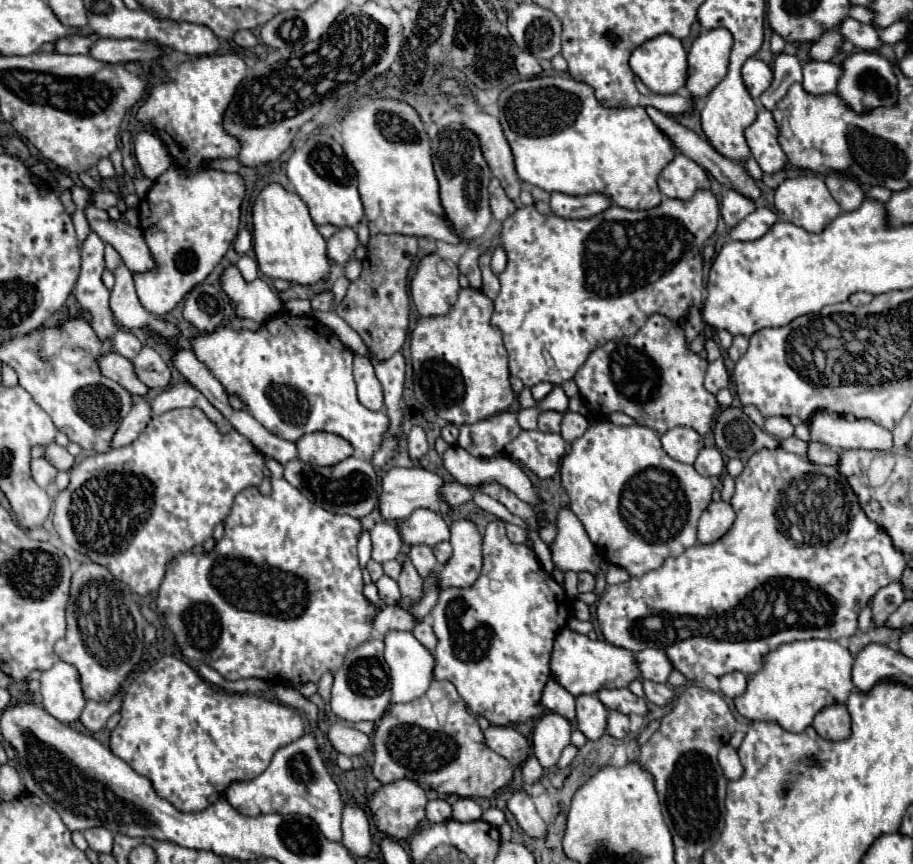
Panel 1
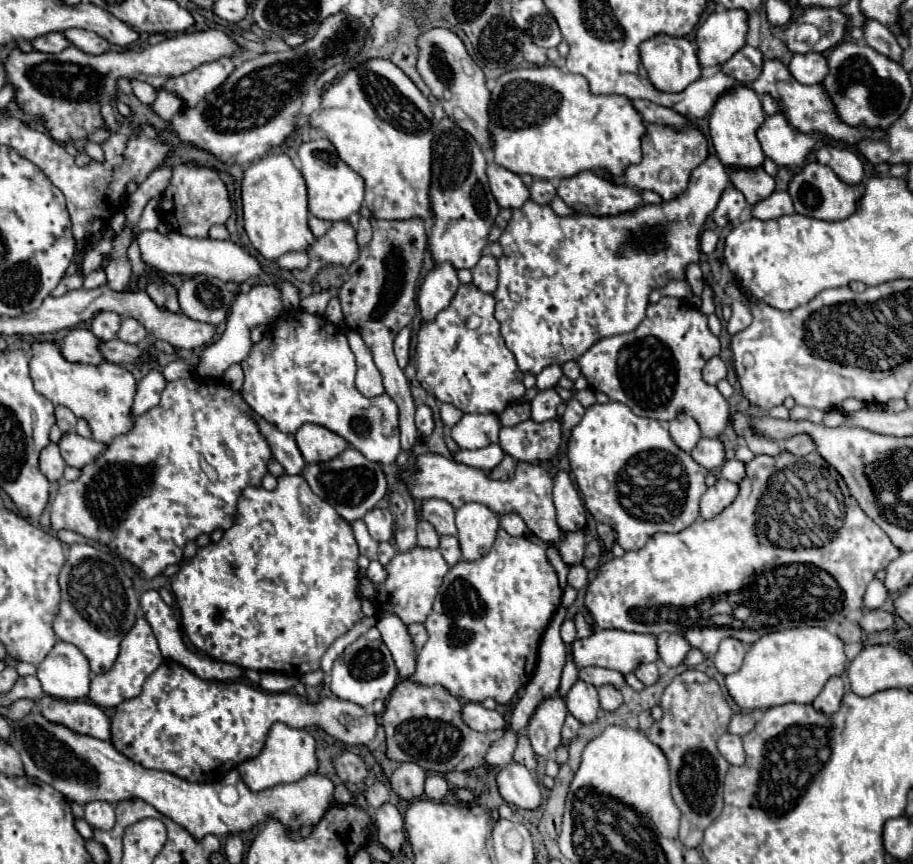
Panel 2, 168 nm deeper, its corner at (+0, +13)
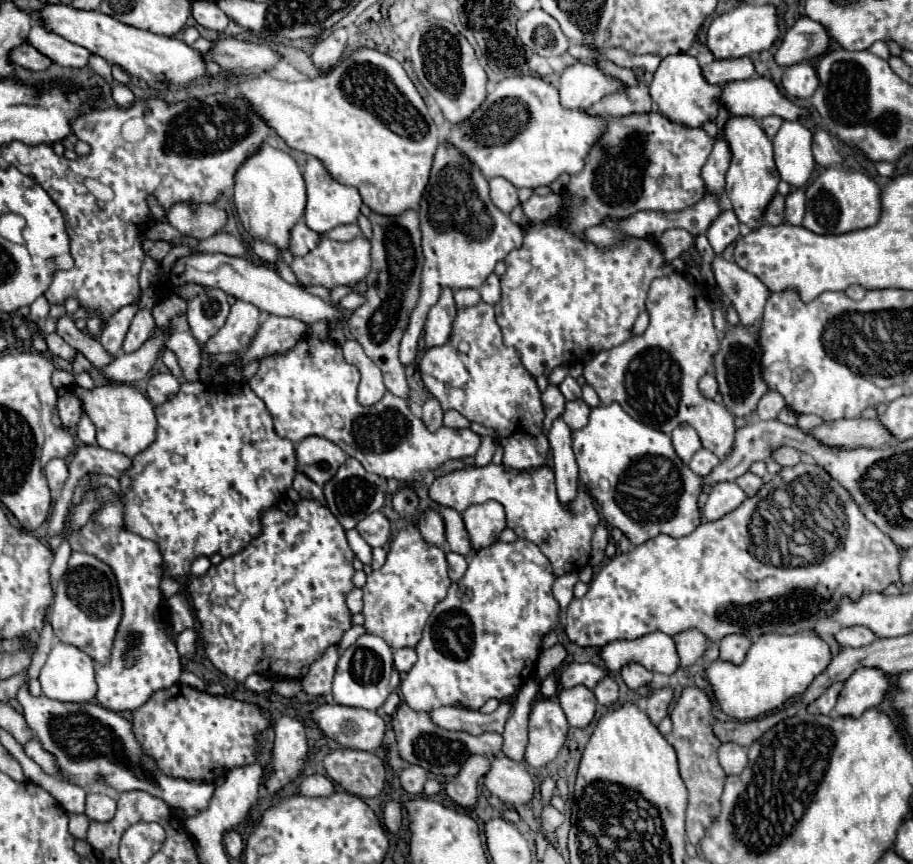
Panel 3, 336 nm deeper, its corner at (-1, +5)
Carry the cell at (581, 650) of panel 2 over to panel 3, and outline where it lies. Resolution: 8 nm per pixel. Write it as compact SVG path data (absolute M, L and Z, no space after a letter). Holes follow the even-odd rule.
M662 631L632 641L612 641L600 651L600 655L610 671L620 671L626 663L640 663L654 673L672 675L680 667L676 643Z

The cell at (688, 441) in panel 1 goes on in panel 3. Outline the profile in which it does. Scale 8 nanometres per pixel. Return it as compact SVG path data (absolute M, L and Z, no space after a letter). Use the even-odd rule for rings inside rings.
M678 425L674 431L672 431L672 443L674 443L674 449L678 453L678 457L688 463L692 459L692 455L702 449L702 443L700 443L700 437L698 433L690 427L690 425Z

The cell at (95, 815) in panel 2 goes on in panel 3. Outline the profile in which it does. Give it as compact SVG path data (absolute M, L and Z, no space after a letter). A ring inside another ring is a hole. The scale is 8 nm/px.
M104 793L86 795L86 817L94 821L110 821L116 813L116 799Z

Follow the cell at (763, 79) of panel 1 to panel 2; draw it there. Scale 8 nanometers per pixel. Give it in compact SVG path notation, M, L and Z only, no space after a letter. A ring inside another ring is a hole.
M745 45L729 61L725 61L725 65L721 65L721 71L741 83L753 83L763 71L763 53Z

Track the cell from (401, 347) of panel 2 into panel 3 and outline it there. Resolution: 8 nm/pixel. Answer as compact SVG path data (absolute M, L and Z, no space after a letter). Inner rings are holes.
M438 147L430 173L430 183L420 201L420 231L424 269L420 283L420 297L410 315L410 325L400 341L400 361L410 365L416 359L418 339L426 323L430 307L438 301L444 287L456 291L466 287L480 287L488 275L494 273L498 261L504 261L512 249L520 249L524 241L522 225L510 221L488 197L488 181L480 169L462 157L458 149Z

